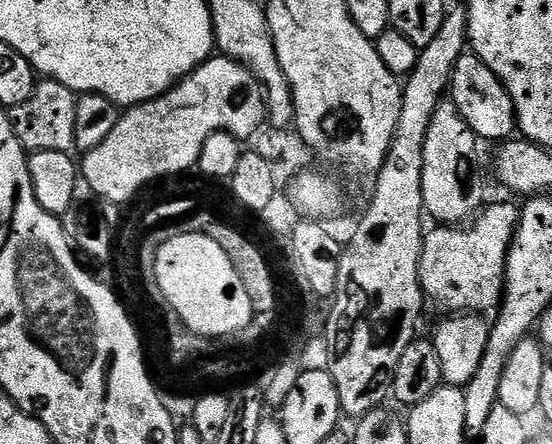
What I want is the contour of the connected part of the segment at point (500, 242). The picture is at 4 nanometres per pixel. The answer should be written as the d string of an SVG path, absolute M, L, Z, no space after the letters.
M488 203L466 226L435 226L424 235L419 258L419 285L423 288L423 295L439 308L444 308L447 314L487 314L487 311L498 309L503 298L503 269L507 263L507 251L511 249L511 238L515 235L515 225L519 222L520 209L511 204Z

